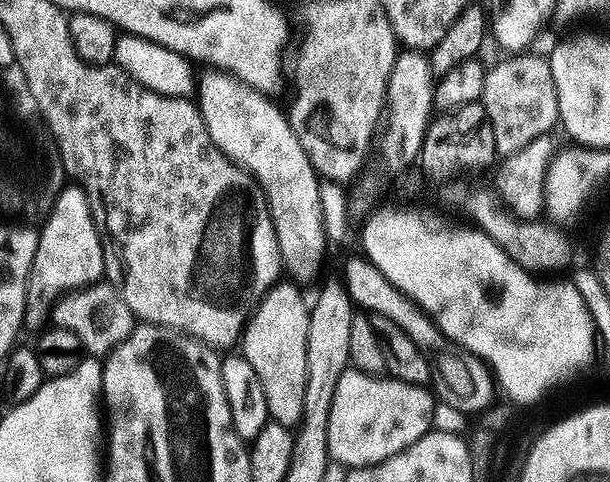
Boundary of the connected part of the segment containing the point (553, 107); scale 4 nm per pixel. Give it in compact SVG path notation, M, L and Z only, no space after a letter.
M521 53L507 57L494 68L488 70L486 85L482 99L482 107L488 115L491 139L493 146L502 154L502 158L509 158L515 153L521 152L527 145L544 138L560 122L558 113L558 91L555 89L554 74L551 71L548 58L533 55L534 53Z

